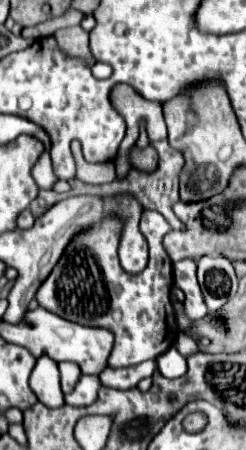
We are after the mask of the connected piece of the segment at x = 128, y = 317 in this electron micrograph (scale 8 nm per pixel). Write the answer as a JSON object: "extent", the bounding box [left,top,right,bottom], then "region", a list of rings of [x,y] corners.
{"extent":[36,212,178,368],"region":[[[142,212],[140,232],[148,240],[150,260],[148,266],[134,276],[126,274],[118,264],[120,222],[116,218],[108,218],[92,230],[78,234],[40,286],[36,294],[38,304],[64,320],[110,330],[114,334],[114,346],[108,366],[112,368],[134,366],[158,358],[174,344],[178,332],[171,303],[173,263],[162,248],[162,236],[170,230],[170,224],[158,212]]]}

